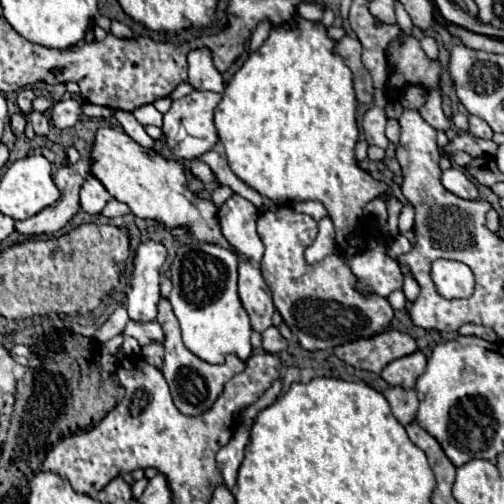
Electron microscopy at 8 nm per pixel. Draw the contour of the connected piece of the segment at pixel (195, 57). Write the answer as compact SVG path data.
M207 49L191 51L187 61L189 61L189 83L193 85L193 89L223 93L223 89L225 89L223 77L213 67L213 61L211 61Z

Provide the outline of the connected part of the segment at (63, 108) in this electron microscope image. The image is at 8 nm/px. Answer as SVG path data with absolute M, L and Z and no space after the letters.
M63 99L63 101L57 101L53 107L51 107L51 121L57 129L67 129L67 127L73 127L77 121L79 121L79 115L81 115L81 105L77 99Z

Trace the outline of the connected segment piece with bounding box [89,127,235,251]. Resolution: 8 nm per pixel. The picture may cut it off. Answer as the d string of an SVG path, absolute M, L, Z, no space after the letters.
M103 127L97 131L97 139L91 145L89 157L95 161L93 175L105 185L105 189L131 207L135 217L163 223L165 227L185 227L187 233L203 243L215 243L229 251L235 251L223 237L217 219L217 207L211 199L201 199L187 185L185 167L181 161L165 159L153 149L141 147L125 131Z

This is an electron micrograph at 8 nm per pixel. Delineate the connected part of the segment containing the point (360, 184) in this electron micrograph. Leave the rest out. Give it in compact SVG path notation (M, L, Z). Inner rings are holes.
M295 17L295 23L289 25L281 25L281 27L273 27L269 39L261 45L259 51L251 53L249 59L243 63L243 67L233 75L233 79L229 81L221 103L215 107L215 127L219 133L219 139L225 147L225 155L227 155L227 163L231 167L231 171L243 181L247 183L251 189L255 189L259 195L275 201L277 205L287 205L287 203L301 203L301 201L321 201L325 205L325 209L329 211L329 217L335 223L335 231L337 231L337 243L345 253L357 253L357 241L353 231L357 229L359 217L363 207L373 201L373 199L383 199L387 201L387 197L391 195L391 187L385 185L383 181L373 179L365 169L359 167L357 159L355 159L355 143L359 137L359 129L355 123L355 93L353 93L353 75L351 69L341 61L341 57L337 57L333 53L335 41L327 37L325 27L313 23L313 21L305 21L303 17Z

